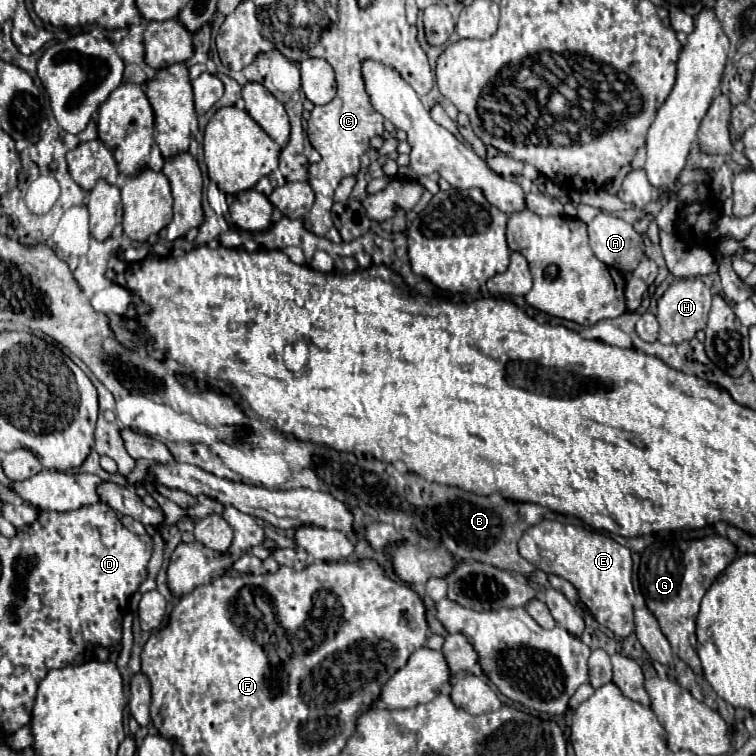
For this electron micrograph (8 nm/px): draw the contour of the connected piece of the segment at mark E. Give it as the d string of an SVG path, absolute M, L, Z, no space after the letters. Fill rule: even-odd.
M542 520L530 526L518 540L518 552L524 560L532 562L546 574L556 574L568 580L580 600L586 604L598 624L606 626L618 638L634 632L632 620L632 556L630 550L610 536L574 524L562 524L556 520Z

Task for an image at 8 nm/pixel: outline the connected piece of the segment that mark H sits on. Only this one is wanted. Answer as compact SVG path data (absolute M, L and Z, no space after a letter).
M698 278L676 280L658 300L656 318L660 322L660 342L662 344L680 344L684 340L692 340L698 330L706 328L706 320L710 314L712 292Z

